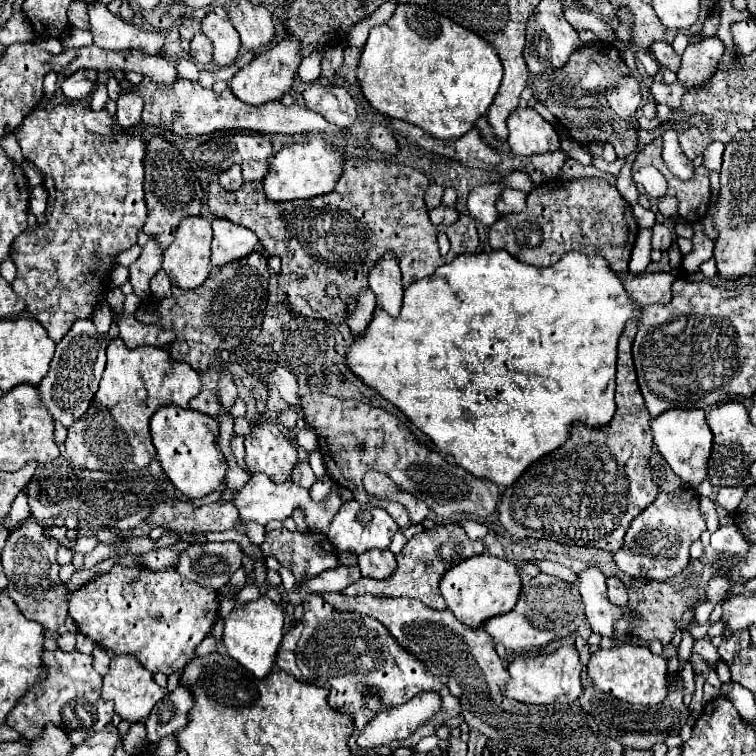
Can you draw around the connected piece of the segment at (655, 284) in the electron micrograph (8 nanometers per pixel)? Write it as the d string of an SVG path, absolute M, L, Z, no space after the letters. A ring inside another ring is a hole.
M646 272L626 280L626 290L640 302L646 304L670 304L672 302L672 282L676 280L670 272Z

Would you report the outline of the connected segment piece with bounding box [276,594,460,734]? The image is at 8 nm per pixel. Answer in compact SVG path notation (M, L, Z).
M308 594L308 596L304 596L304 618L298 622L298 628L292 628L288 634L286 634L286 638L298 638L298 642L296 642L296 650L294 650L294 654L282 654L282 648L280 648L280 654L278 654L278 658L276 658L276 664L280 666L280 668L284 668L286 672L290 672L294 678L298 678L298 680L304 680L304 682L308 682L308 684L314 684L314 686L322 686L322 688L328 688L330 690L330 696L328 696L328 704L332 706L332 708L336 708L338 712L346 712L346 714L350 714L352 718L354 718L354 722L356 722L356 734L360 734L362 730L364 730L364 726L376 716L376 712L380 712L380 710L384 710L384 708L392 708L392 706L396 706L396 704L404 704L404 702L408 702L414 694L418 694L418 692L424 692L424 690L436 690L437 693L440 694L442 703L442 710L428 722L428 724L432 724L432 730L436 732L436 728L438 726L442 726L446 720L450 720L450 718L454 718L454 716L458 716L460 714L460 700L456 698L456 696L452 696L450 694L450 690L442 684L442 682L438 682L432 674L430 674L430 670L416 658L416 656L412 656L412 654L408 654L394 638L392 638L392 634L388 634L388 630L386 630L386 626L382 624L382 622L376 622L374 618L364 618L364 616L360 616L360 614L348 614L348 612L338 612L338 610L334 610L320 594Z

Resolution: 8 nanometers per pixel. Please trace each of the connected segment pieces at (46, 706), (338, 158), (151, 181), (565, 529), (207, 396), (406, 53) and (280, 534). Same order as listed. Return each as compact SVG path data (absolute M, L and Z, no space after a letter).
M78 650L72 652L46 652L44 654L48 666L48 678L36 690L30 690L8 714L6 724L22 734L26 740L38 740L46 728L46 724L54 724L68 734L72 744L82 744L94 732L100 732L106 724L112 722L114 706L108 700L100 698L102 676L94 670L94 658L82 654Z
M312 138L310 142L290 144L290 148L282 148L270 160L270 168L262 180L264 194L272 202L282 200L298 200L298 198L312 198L318 194L328 194L334 190L336 180L340 178L342 170L342 152L322 138Z
M154 134L146 142L146 160L144 160L144 190L146 190L146 206L148 206L148 220L144 224L144 232L148 236L156 236L160 246L170 246L176 236L176 226L186 216L198 216L202 208L202 188L196 176L196 170L190 168L182 152L168 142L164 136Z
M628 322L620 336L616 374L618 412L614 420L600 430L574 424L570 440L560 450L532 464L526 474L506 488L498 514L502 526L512 536L548 538L616 552L620 550L632 520L658 496L658 486L652 482L648 464L652 454L650 416L638 390L632 364L636 330L636 322Z
M202 390L202 392L190 402L190 408L192 408L192 410L198 410L198 412L204 412L204 414L208 414L208 416L218 416L220 410L222 410L220 396L218 396L216 392Z
M404 4L386 24L370 30L356 74L362 98L378 114L412 122L440 140L452 140L464 136L486 114L502 72L498 52L478 34L424 6Z
M276 528L266 532L266 540L260 548L266 556L276 556L284 568L292 570L298 582L304 576L316 576L340 564L334 546L322 532L300 534L286 528Z

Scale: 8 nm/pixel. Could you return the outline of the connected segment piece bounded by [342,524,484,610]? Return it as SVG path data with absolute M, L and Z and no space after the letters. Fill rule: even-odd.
M440 524L432 530L422 530L416 536L412 536L406 546L402 548L400 554L396 554L396 562L398 568L396 572L386 578L386 580L368 580L368 578L360 578L358 582L354 582L352 586L348 586L346 590L342 590L342 594L346 596L358 596L358 594L376 594L376 596L406 596L406 598L416 598L420 602L424 602L426 606L434 608L434 610L444 610L446 608L446 600L442 598L438 584L442 580L442 574L446 570L450 570L454 564L470 558L470 556L478 556L482 554L484 546L480 540L470 540L466 536L466 532L458 526L458 524Z

